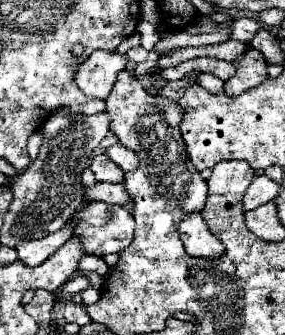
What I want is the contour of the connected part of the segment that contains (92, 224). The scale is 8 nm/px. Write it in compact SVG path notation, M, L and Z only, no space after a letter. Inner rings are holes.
M87 202L73 214L73 218L75 218L73 236L77 236L81 240L85 254L93 254L93 256L119 254L121 250L125 250L131 244L135 220L131 216L131 212L123 206L105 204L105 202Z

